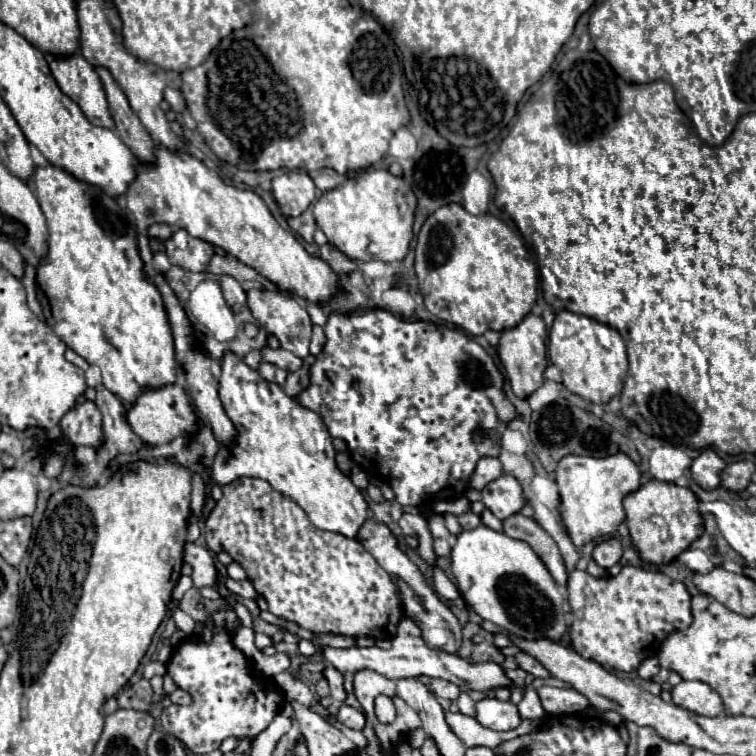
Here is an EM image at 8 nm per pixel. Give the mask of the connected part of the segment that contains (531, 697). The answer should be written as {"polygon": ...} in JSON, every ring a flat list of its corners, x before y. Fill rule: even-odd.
{"polygon":[[526,689,522,701,518,703,518,713,522,719,544,719,546,711,542,709,540,697,534,689]]}

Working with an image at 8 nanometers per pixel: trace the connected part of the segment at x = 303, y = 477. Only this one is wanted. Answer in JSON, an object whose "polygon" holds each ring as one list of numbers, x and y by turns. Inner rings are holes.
{"polygon":[[224,353,220,367,220,399,238,429,238,437,234,445,220,447,212,467,214,483,228,485,244,475,266,479,276,491,294,499,316,527,356,539,356,531,368,519,368,504,354,483,338,471,332,437,322,417,304,409,276,383,264,381,234,353]]}

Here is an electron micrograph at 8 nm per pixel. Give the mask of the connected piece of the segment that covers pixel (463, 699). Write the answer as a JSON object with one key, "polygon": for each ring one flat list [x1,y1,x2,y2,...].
{"polygon":[[462,691,457,699,459,711,465,715,474,717,476,715,475,702,466,691]]}

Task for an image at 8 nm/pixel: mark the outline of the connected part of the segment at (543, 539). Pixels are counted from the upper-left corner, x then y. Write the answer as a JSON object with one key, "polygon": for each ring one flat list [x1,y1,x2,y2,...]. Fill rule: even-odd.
{"polygon":[[514,513,512,517,506,517,502,521,502,525,504,525,504,533,508,537,526,541,534,549,534,553,544,561,544,565,548,567,548,571,556,583,566,585,566,567,564,567,562,555,560,555,554,539,534,519,524,517,522,513]]}

